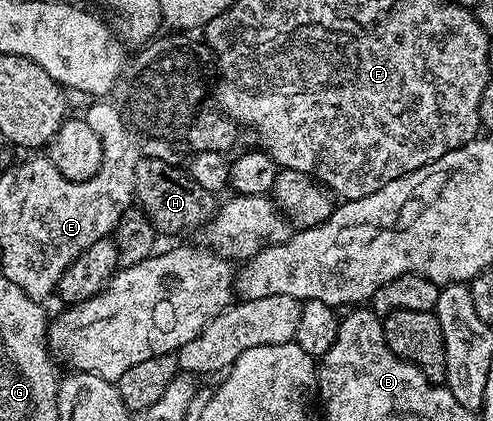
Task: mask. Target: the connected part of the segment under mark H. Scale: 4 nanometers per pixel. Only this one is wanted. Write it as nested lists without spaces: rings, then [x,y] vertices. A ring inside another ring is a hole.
[[[140,157],[135,173],[135,202],[140,210],[149,216],[156,231],[163,234],[179,234],[190,226],[198,227],[209,218],[215,217],[217,209],[216,195],[209,193],[197,180],[193,180],[186,169],[178,165]]]

